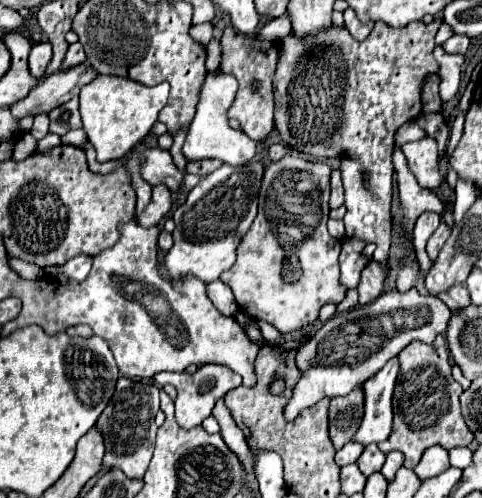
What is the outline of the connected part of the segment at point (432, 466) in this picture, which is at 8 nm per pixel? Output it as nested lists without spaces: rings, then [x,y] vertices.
[[[432,446],[424,452],[422,460],[416,464],[414,468],[414,474],[420,478],[420,480],[426,480],[426,478],[432,478],[432,476],[438,476],[440,472],[444,472],[446,468],[450,468],[448,464],[448,452],[440,446]]]

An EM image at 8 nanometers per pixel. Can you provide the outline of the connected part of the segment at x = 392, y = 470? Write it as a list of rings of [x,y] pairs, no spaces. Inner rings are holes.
[[[390,452],[390,454],[386,454],[386,462],[384,462],[384,466],[382,466],[382,474],[384,474],[384,478],[390,482],[390,480],[394,480],[394,474],[396,474],[396,470],[402,466],[402,462],[404,462],[404,454],[400,454],[400,452]]]

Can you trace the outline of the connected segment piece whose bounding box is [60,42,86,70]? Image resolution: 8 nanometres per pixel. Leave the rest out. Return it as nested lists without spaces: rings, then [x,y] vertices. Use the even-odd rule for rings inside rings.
[[[76,42],[76,44],[72,44],[72,46],[68,48],[66,58],[64,58],[60,70],[68,70],[68,68],[74,68],[74,66],[78,66],[78,64],[84,64],[84,60],[86,60],[86,54],[84,54],[84,50],[82,50],[82,44]]]

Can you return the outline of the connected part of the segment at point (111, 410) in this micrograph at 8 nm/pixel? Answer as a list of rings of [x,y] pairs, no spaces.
[[[120,378],[116,384],[116,392],[110,404],[104,408],[102,416],[98,418],[98,428],[104,436],[106,454],[104,454],[104,468],[120,468],[128,478],[142,478],[148,470],[152,452],[154,452],[154,438],[156,438],[156,424],[154,416],[160,408],[158,388],[148,382],[136,382],[128,378]]]

